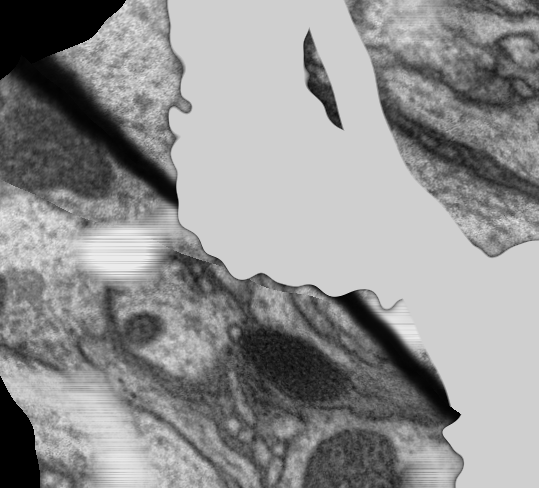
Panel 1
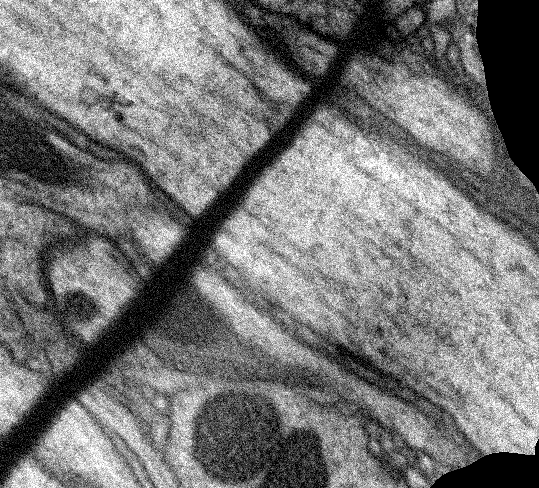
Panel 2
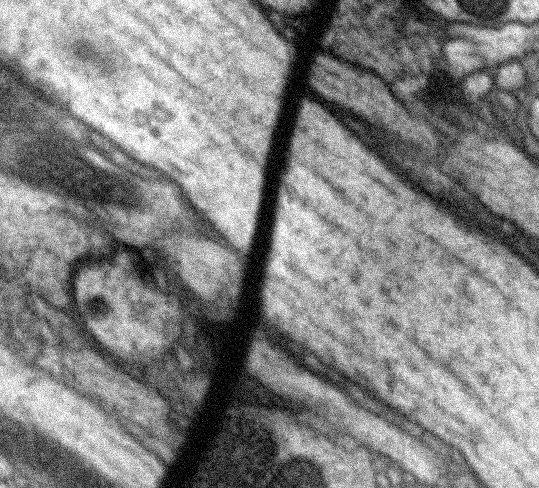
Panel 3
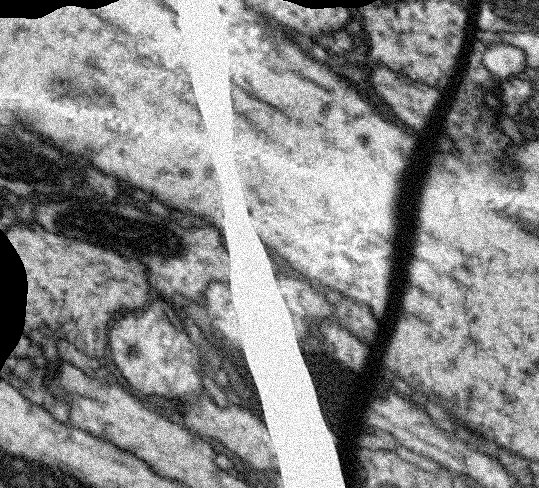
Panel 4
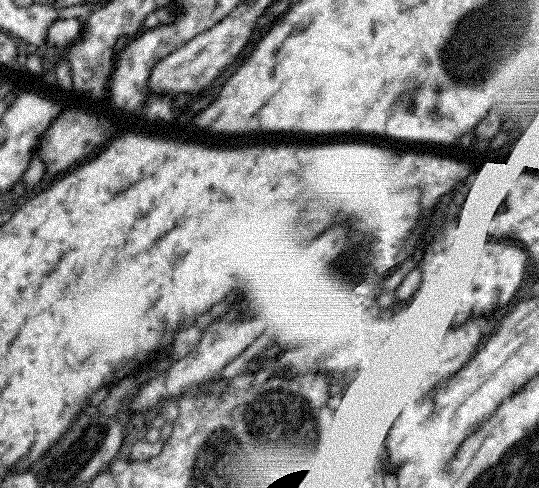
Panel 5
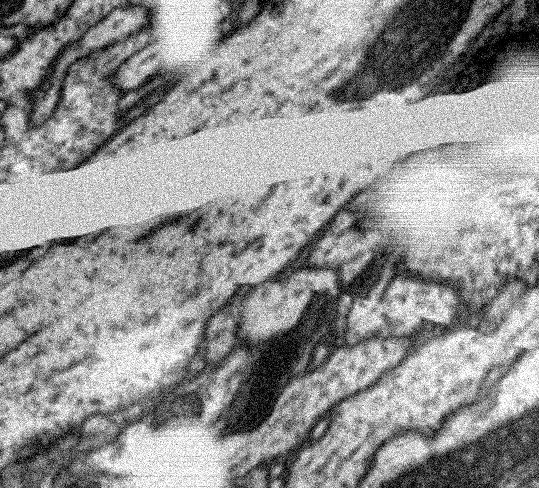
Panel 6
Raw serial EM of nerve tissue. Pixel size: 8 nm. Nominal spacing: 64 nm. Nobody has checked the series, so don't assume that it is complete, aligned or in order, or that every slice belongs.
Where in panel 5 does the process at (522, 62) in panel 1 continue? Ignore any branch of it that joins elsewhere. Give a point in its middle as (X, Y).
(61, 33)

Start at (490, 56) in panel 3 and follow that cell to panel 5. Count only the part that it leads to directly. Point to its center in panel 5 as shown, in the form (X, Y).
(30, 24)

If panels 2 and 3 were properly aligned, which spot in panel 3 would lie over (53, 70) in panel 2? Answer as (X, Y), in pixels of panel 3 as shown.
(84, 80)

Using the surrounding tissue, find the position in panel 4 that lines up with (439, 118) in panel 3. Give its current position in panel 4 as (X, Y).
(474, 125)

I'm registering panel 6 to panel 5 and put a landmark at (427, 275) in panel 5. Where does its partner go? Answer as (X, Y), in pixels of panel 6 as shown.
(354, 318)

